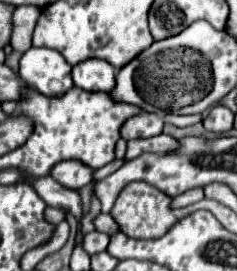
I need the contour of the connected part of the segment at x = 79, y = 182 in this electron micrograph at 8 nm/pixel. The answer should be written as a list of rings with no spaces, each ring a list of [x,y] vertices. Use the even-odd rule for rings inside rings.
[[[62,162],[54,166],[52,178],[70,190],[80,190],[94,180],[94,170],[82,162]]]

